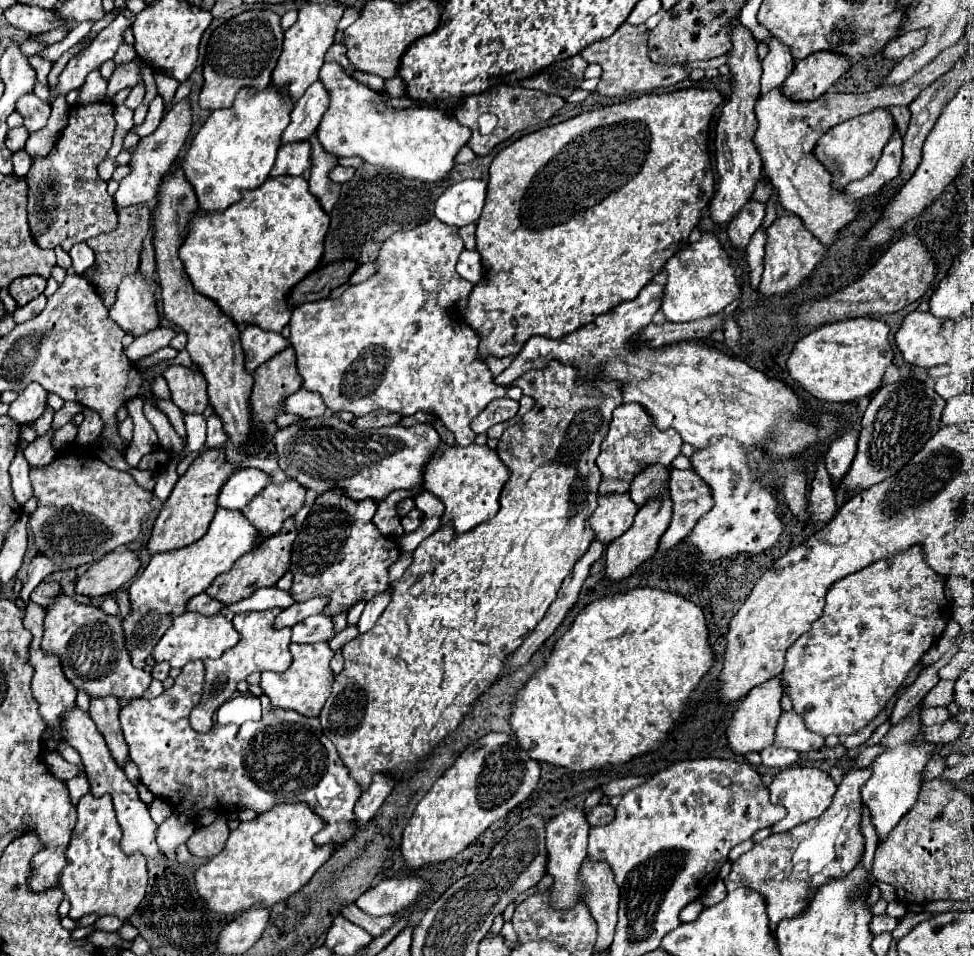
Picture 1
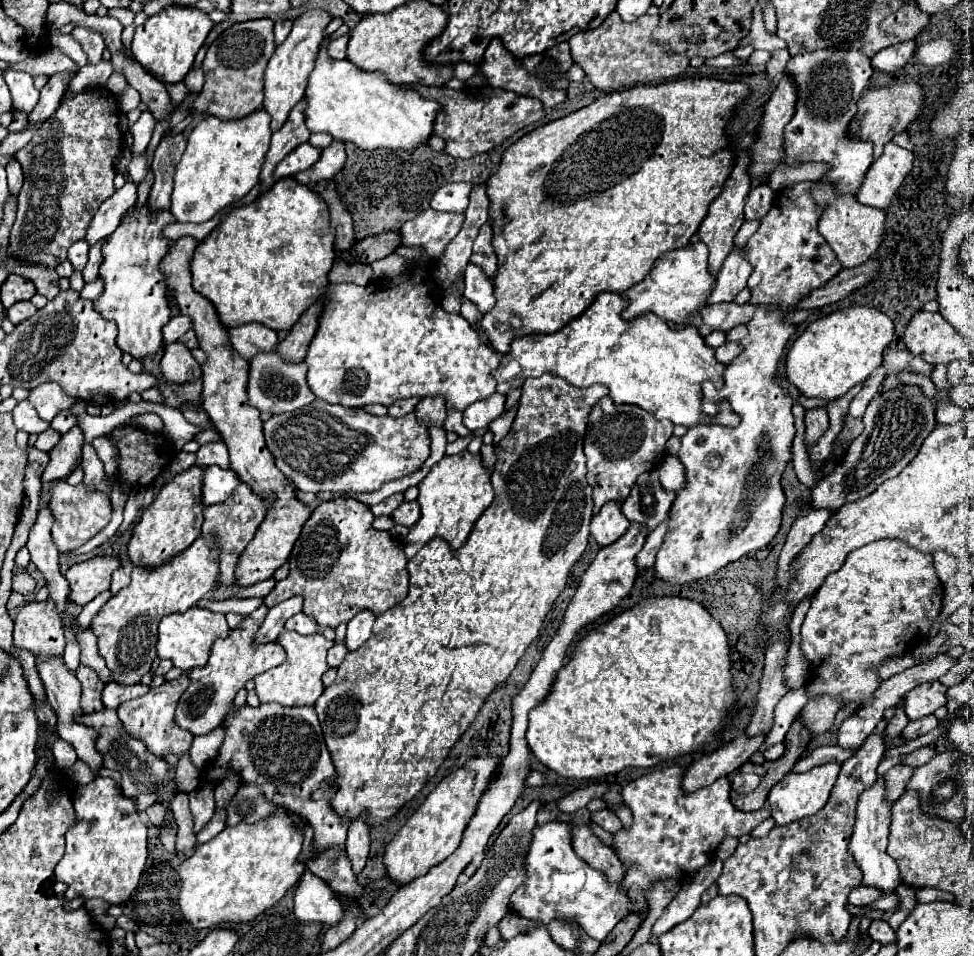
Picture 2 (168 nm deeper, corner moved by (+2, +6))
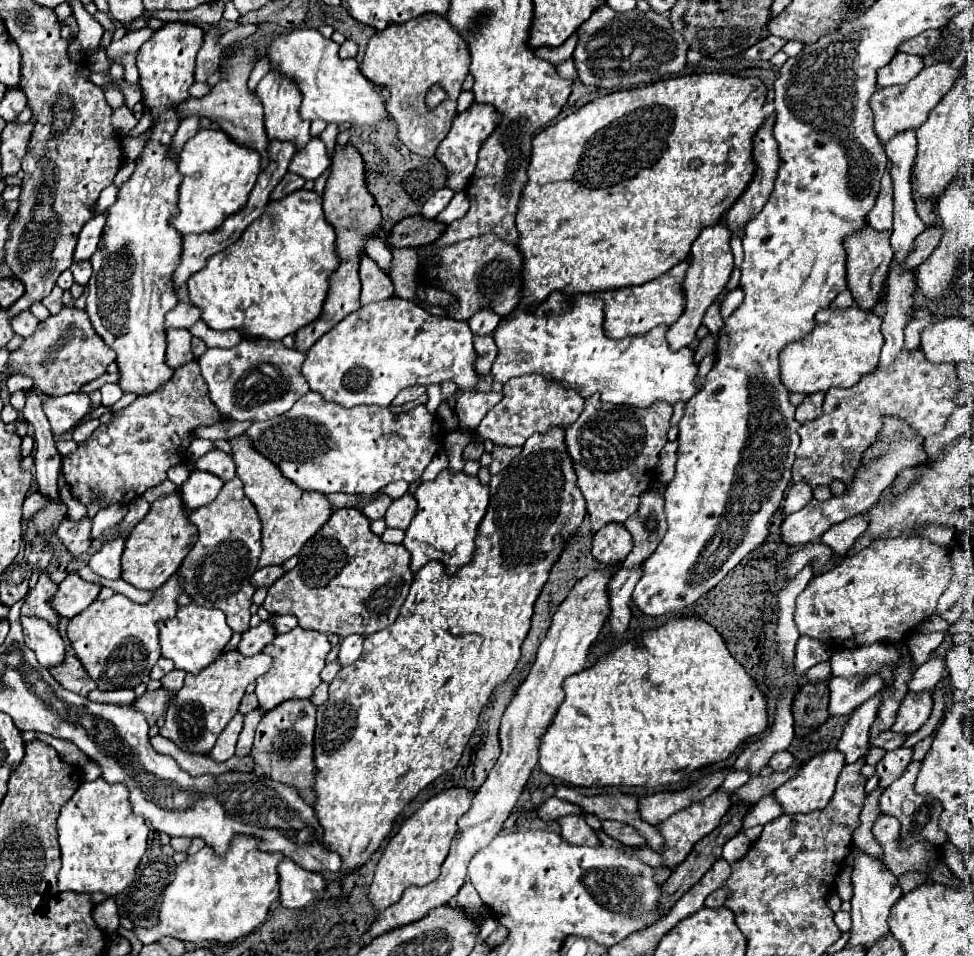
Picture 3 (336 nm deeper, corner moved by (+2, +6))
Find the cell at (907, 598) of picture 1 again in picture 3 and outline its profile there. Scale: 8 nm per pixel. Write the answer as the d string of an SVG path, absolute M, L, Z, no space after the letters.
M923 536L879 538L861 552L845 556L845 560L835 566L835 570L811 578L803 594L799 594L797 598L795 622L799 634L813 636L833 650L855 648L873 642L901 642L913 632L913 628L917 628L925 618L935 612L937 600L947 590L951 574L953 564L947 548L933 544Z

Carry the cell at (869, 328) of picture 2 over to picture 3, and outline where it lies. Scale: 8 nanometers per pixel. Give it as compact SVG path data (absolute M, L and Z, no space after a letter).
M855 306L845 310L821 310L815 318L815 328L803 340L791 342L779 352L781 382L787 386L789 392L801 394L825 392L831 386L853 386L863 374L877 368L881 346L881 318L873 312L865 312Z

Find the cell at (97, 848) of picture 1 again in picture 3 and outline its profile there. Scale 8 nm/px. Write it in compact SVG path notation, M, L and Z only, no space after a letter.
M103 778L83 782L79 790L63 804L59 820L59 846L63 866L59 870L59 888L73 892L103 892L117 896L135 876L135 870L147 850L149 828L145 820L131 812L127 788L109 784Z

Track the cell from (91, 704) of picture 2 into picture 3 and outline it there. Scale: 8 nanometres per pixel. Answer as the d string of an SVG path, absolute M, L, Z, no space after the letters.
M67 654L65 660L59 666L49 668L49 672L63 688L77 692L81 696L87 696L89 690L95 690L95 682L91 682L91 678L83 674L83 666L73 654Z

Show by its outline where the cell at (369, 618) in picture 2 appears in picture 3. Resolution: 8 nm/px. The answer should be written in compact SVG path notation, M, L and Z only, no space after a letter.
M347 636L343 638L341 646L339 646L339 664L341 666L349 666L353 664L359 656L361 656L361 648L363 648L363 636Z

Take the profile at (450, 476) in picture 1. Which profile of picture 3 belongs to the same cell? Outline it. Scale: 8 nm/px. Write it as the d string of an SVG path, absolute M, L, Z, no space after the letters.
M443 470L433 482L423 482L417 488L415 500L417 512L403 540L403 546L411 554L411 570L417 572L429 560L439 560L447 566L447 574L453 574L471 562L477 528L489 504L489 486L483 486L477 478L467 476L465 472L451 474L449 470Z

